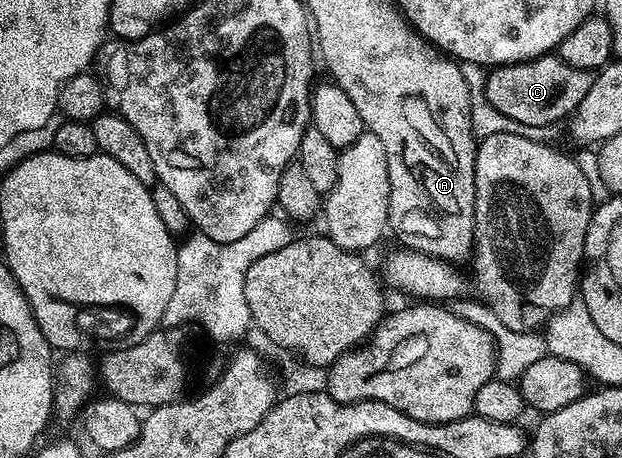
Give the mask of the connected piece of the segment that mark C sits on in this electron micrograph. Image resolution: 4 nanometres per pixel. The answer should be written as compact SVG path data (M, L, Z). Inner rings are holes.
M557 54L538 56L536 60L520 60L518 64L500 64L492 67L487 76L487 100L494 111L505 118L513 118L513 122L521 122L532 130L539 130L546 124L555 124L567 115L574 113L581 106L585 94L589 94L589 86L593 86L595 76L586 68L569 66Z

